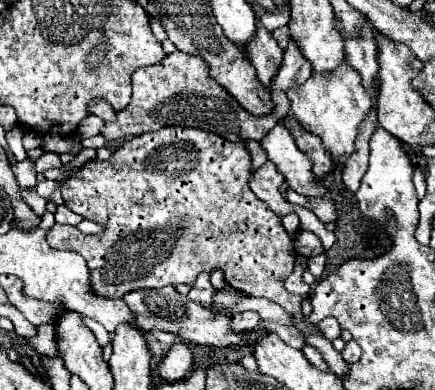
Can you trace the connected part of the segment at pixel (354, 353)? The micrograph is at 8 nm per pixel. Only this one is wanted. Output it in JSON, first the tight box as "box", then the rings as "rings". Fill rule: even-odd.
{"box":[342,341,360,365],"rings":[[[348,341],[348,343],[346,343],[346,347],[344,347],[344,351],[342,351],[342,359],[344,359],[348,365],[352,365],[352,363],[356,363],[356,361],[360,359],[360,347],[356,345],[356,341]]]}

